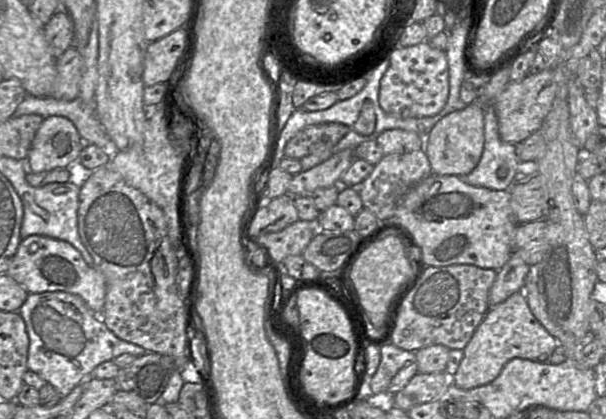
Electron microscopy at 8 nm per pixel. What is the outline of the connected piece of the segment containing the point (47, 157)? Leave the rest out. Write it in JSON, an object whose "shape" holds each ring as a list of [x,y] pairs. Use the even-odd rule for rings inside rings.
{"shape":[[[65,117],[45,118],[27,156],[27,174],[65,168],[74,164],[85,143],[74,124]]]}

